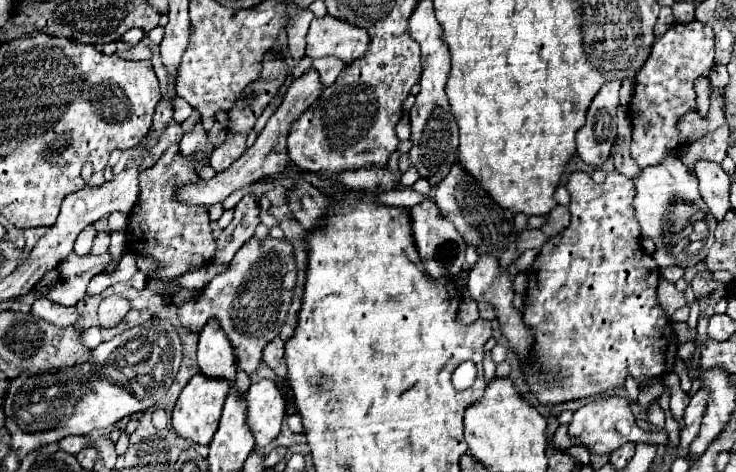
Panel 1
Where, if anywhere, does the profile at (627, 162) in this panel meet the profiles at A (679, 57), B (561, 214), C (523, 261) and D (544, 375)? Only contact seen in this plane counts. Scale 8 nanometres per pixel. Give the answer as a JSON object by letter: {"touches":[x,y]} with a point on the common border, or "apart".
{"A":{"touches":[630,142]},"B":"apart","C":"apart","D":{"touches":[623,174]}}

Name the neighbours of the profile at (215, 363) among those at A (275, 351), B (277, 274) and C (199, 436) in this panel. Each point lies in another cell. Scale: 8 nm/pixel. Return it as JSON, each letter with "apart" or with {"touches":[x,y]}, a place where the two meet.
{"A":"apart","B":{"touches":[221,328]},"C":{"touches":[214,377]}}

